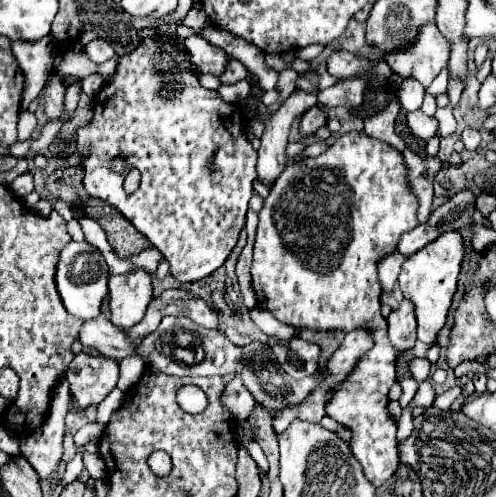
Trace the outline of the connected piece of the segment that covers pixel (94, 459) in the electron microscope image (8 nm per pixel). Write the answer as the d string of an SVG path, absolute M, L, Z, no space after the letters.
M87 451L83 452L83 459L87 464L85 468L90 473L91 478L98 480L104 479L108 476L108 470L106 470L106 465L103 458L99 453L89 453Z

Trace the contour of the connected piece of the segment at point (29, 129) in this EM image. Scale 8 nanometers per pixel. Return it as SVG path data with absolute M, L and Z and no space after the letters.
M22 110L18 118L18 140L16 142L30 140L34 130L36 130L36 116L30 110Z

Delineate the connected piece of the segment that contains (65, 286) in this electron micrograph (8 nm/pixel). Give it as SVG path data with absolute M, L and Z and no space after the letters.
M70 242L60 254L56 286L66 310L82 320L94 320L102 314L102 302L108 298L108 266L102 254L88 242Z

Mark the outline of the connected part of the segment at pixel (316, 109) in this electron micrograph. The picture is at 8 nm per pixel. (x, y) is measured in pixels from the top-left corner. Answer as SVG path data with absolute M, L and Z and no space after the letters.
M312 106L304 116L302 116L302 122L300 122L300 134L302 136L308 136L308 134L314 134L320 126L326 126L326 112L320 108L320 106Z

